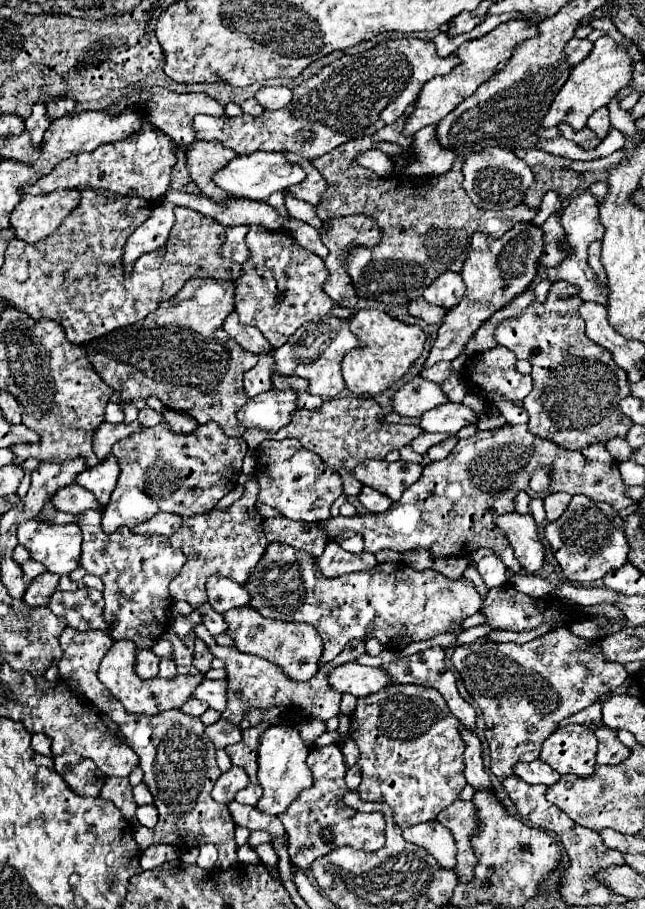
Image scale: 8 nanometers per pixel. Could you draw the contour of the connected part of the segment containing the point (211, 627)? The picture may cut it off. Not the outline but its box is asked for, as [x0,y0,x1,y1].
[199,604,227,636]

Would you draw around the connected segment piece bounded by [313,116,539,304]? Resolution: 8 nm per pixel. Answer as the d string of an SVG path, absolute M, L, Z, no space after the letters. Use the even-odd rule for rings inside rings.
M405 116L381 128L373 136L349 140L325 156L313 158L313 166L327 182L321 204L315 206L317 218L325 222L331 218L347 216L349 212L361 212L373 218L381 228L381 242L373 248L367 246L353 248L345 258L345 266L359 298L373 298L385 304L411 302L413 298L419 298L423 290L445 270L459 272L469 252L473 232L481 230L493 238L501 238L509 228L513 228L515 222L529 222L539 214L539 208L531 210L525 204L519 204L519 212L517 210L485 212L477 208L463 188L461 178L463 156L455 158L451 170L433 178L409 176L377 178L377 174L353 162L353 158L359 152L375 148L375 144L381 140L409 146L409 136L401 134L403 124Z

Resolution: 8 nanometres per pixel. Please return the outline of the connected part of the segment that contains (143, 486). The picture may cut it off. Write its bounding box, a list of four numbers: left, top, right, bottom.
[101,422,247,534]

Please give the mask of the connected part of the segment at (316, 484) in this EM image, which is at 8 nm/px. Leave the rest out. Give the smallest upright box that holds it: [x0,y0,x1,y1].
[257,438,343,522]

